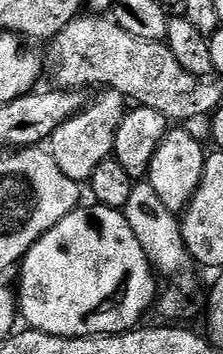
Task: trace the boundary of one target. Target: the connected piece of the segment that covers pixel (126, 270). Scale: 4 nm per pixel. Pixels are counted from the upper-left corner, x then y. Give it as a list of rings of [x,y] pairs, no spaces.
[[[91,203],[91,206],[80,207],[74,209],[69,215],[65,215],[65,219],[61,219],[61,223],[57,223],[47,232],[44,237],[40,237],[36,241],[28,253],[23,257],[21,264],[18,266],[19,285],[17,284],[17,309],[28,322],[30,328],[35,329],[39,333],[48,333],[54,337],[102,337],[104,335],[114,335],[117,333],[130,333],[132,329],[140,324],[139,321],[147,313],[147,308],[154,306],[157,301],[157,288],[155,289],[156,274],[153,272],[153,266],[149,258],[145,255],[145,251],[141,247],[141,243],[137,243],[137,235],[133,235],[133,227],[129,227],[127,218],[123,216],[118,209],[110,209],[98,203]]]

